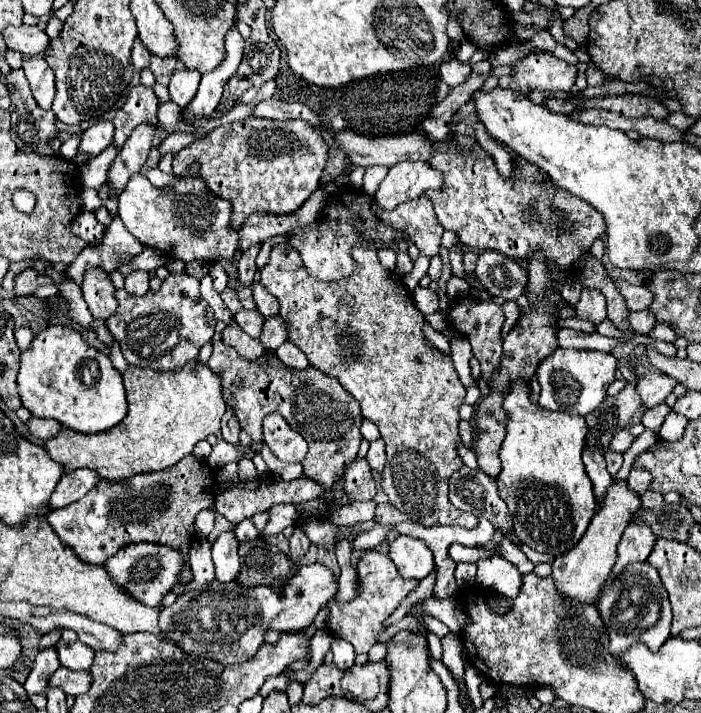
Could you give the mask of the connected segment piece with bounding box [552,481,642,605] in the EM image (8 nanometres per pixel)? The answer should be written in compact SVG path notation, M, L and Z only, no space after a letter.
M614 481L610 485L610 491L606 491L606 499L596 509L584 537L572 551L568 551L562 557L556 557L552 563L552 579L560 597L568 601L580 601L584 605L596 601L604 581L608 579L608 573L614 567L614 559L618 557L616 547L620 543L620 537L632 521L632 515L634 511L638 511L638 507L642 507L640 495L630 491L626 481Z

